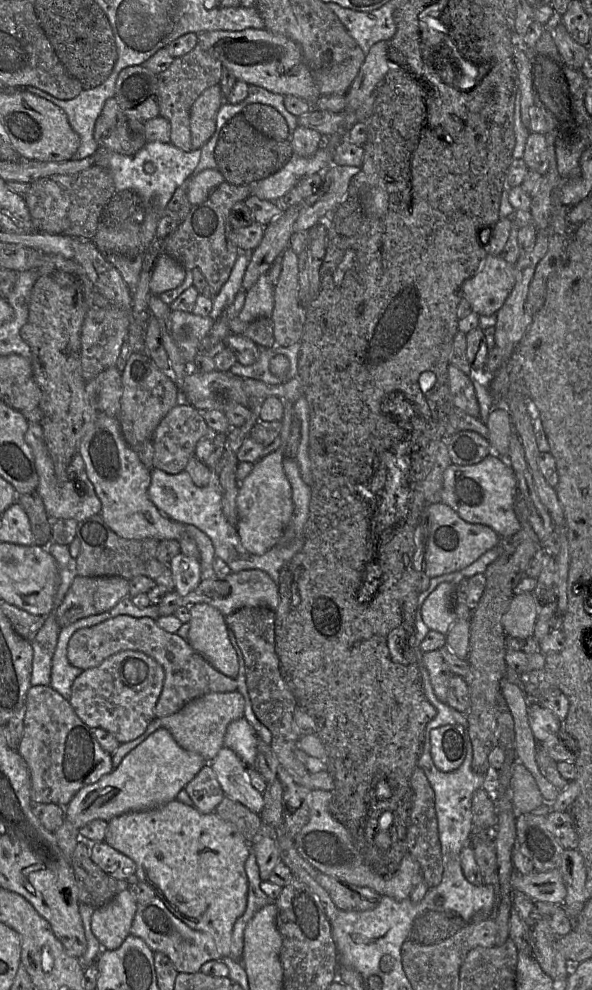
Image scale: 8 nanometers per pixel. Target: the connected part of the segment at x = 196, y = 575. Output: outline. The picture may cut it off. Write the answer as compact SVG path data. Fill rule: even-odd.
M182 552L169 563L175 590L185 596L195 590L203 579L199 560L188 557Z

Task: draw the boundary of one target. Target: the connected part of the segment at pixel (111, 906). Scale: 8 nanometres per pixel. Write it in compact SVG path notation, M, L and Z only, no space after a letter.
M126 889L104 906L94 910L91 917L91 930L104 949L119 948L130 935L137 906L138 903L130 889Z

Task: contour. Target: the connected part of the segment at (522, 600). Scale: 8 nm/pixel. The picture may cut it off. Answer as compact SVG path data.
M534 593L515 595L503 616L506 636L526 639L534 636L539 606Z

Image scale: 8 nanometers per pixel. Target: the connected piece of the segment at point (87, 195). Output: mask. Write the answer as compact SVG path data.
M92 165L73 174L39 178L29 184L29 190L24 199L34 230L93 240L103 209L115 191L110 173L100 165Z

